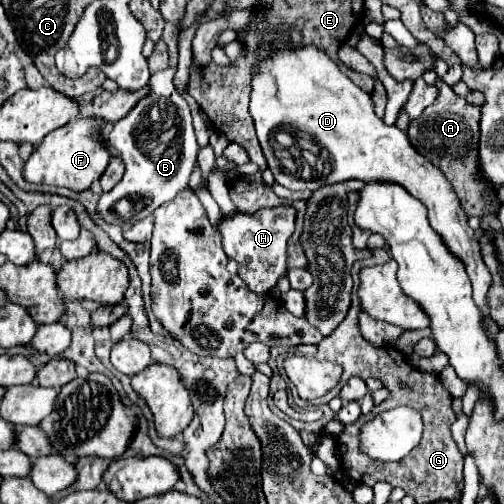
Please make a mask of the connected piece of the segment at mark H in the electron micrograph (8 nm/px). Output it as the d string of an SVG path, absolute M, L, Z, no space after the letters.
M292 206L262 208L256 214L236 212L232 218L224 218L220 224L222 246L228 258L238 262L238 276L246 282L248 290L256 294L266 294L286 272L286 246L294 232L296 210Z

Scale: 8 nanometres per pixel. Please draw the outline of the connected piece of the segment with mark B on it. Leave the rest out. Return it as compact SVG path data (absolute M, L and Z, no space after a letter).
M172 64L164 72L152 74L148 82L148 94L110 128L108 138L122 154L126 172L124 178L98 200L96 212L108 224L128 228L152 214L164 202L172 200L176 192L180 192L180 188L188 188L188 178L192 174L200 148L196 144L190 108L172 82L174 74L176 64Z

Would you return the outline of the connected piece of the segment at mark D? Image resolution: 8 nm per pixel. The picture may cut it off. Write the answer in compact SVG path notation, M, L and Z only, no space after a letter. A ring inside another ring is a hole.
M280 48L272 60L264 60L256 68L252 82L250 114L268 168L280 186L314 192L320 186L356 178L400 184L418 198L428 208L430 226L466 264L474 288L474 302L482 310L484 322L489 318L486 296L492 274L482 260L480 240L468 226L452 186L448 186L428 158L414 150L402 130L384 124L384 120L374 114L370 96L352 84L324 52L318 48ZM304 154L314 154L316 162L308 162Z

